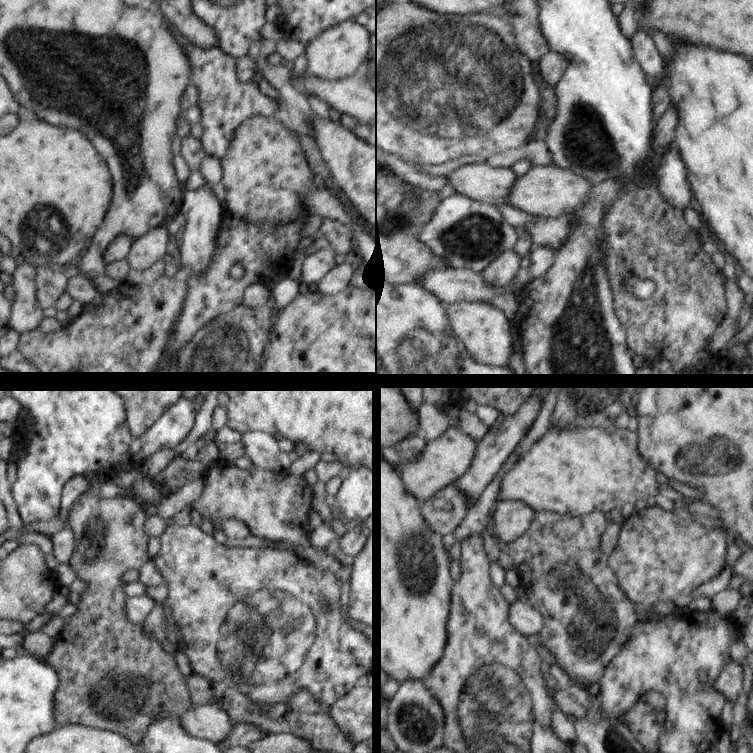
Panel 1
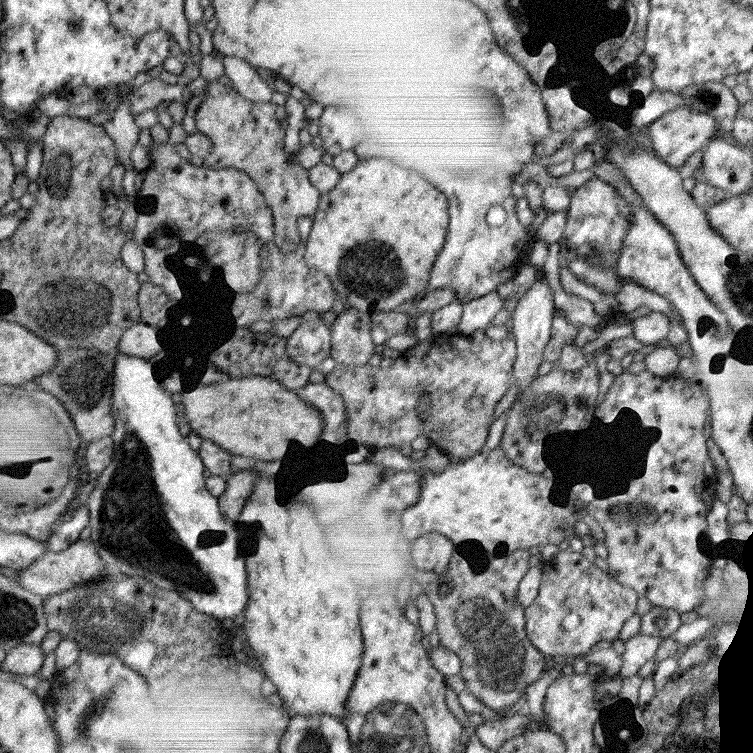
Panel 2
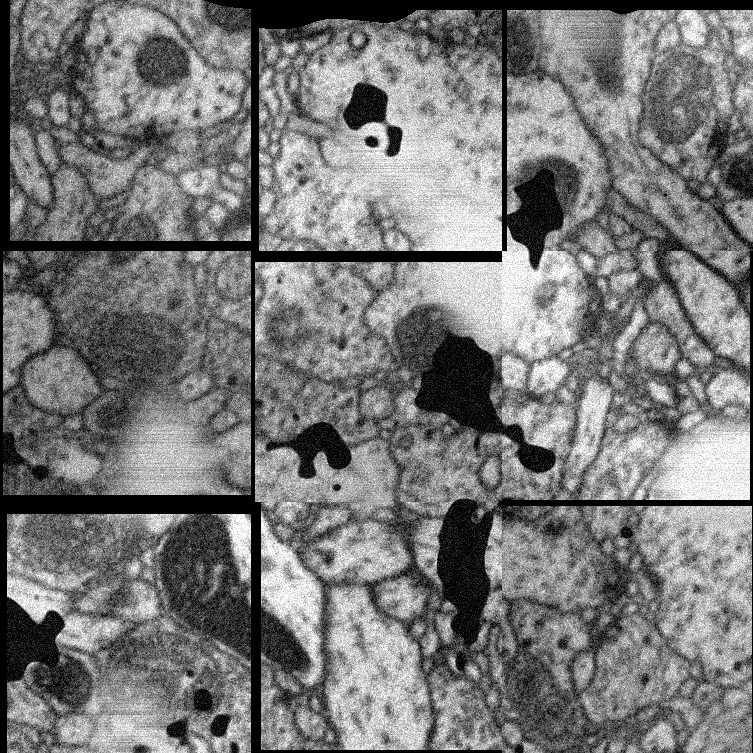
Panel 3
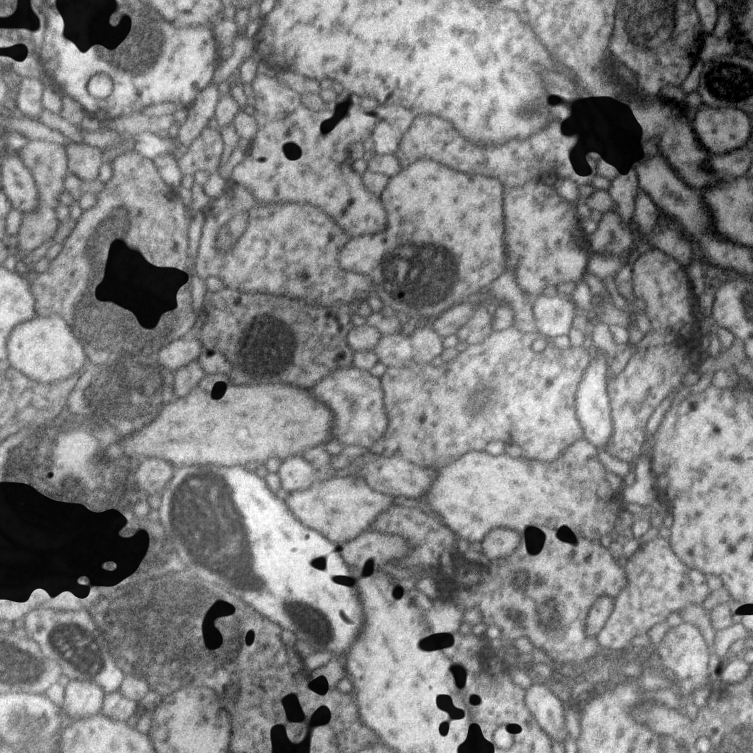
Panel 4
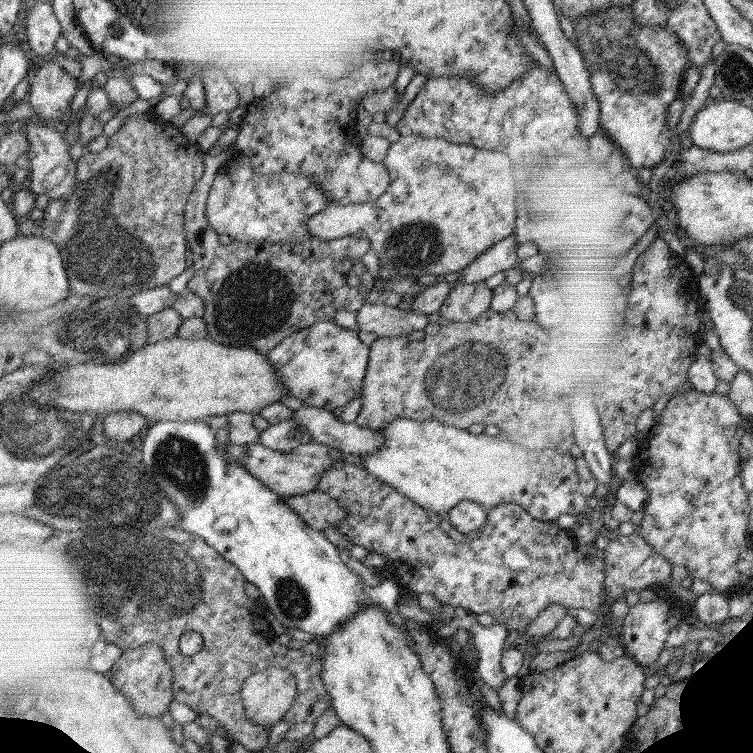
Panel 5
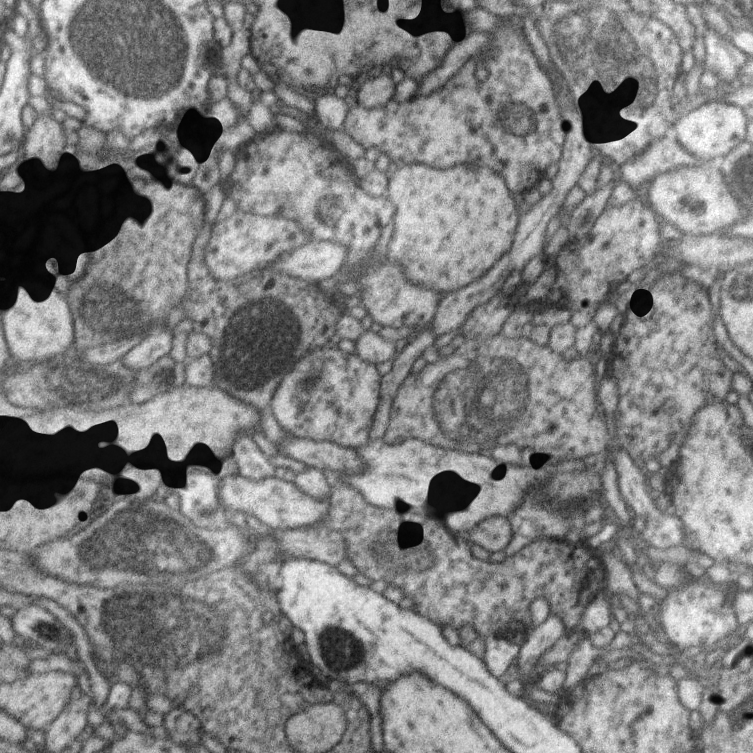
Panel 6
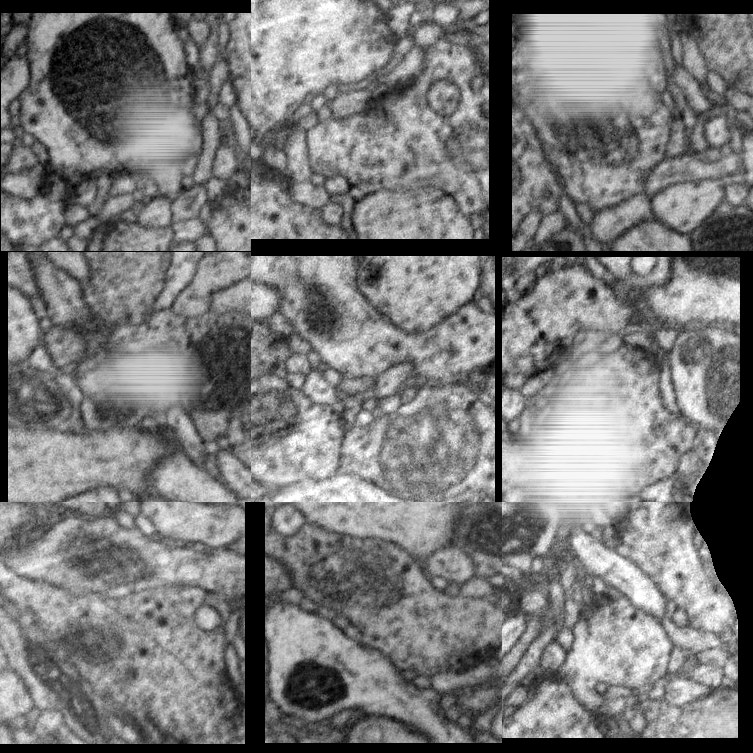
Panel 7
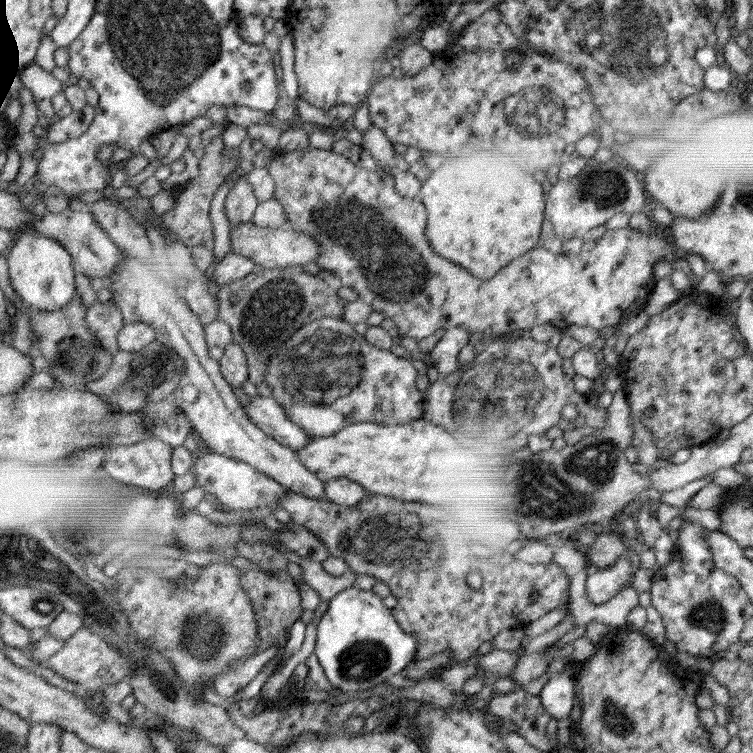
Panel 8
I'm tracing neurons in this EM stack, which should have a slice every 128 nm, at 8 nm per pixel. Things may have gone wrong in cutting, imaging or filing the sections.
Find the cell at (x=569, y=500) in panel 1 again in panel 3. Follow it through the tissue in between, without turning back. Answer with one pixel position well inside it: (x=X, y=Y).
(x=554, y=561)

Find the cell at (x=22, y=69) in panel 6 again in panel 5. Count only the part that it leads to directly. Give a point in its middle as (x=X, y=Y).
(x=14, y=66)

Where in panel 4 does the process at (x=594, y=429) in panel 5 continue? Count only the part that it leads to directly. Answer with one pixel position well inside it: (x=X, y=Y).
(x=593, y=402)

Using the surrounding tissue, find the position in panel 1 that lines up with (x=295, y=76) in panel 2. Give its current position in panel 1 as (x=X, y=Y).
(x=314, y=442)

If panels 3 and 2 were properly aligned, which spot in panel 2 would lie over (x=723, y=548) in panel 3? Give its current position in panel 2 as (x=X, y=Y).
(x=665, y=477)

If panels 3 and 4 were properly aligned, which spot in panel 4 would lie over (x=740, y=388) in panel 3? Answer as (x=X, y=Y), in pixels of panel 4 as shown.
(x=740, y=311)

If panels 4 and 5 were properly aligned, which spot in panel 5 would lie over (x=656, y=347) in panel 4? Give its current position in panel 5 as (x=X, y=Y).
(x=644, y=340)

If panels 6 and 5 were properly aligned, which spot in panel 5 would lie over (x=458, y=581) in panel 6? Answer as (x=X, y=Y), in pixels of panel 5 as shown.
(x=426, y=555)

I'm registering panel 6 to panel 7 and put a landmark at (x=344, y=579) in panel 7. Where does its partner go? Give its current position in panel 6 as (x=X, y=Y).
(x=381, y=551)

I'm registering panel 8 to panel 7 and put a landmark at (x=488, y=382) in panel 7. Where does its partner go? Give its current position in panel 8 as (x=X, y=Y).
(x=554, y=331)

